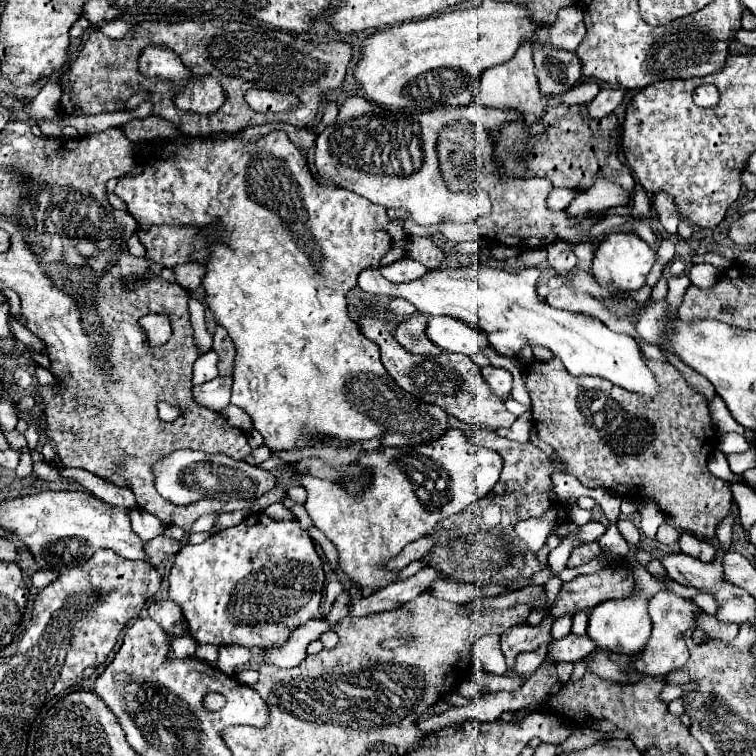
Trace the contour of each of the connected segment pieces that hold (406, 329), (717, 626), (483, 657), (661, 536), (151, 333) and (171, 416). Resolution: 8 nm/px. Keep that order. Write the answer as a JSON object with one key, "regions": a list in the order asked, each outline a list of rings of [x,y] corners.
{"regions":[[[[413,313],[409,319],[399,323],[399,329],[395,331],[395,339],[411,353],[419,355],[439,355],[443,353],[429,337],[425,335],[427,327],[427,315],[423,313]]],[[[697,613],[695,619],[697,619],[697,627],[703,629],[711,639],[719,639],[719,641],[727,641],[729,643],[739,633],[739,627],[735,623],[731,623],[731,625],[721,623],[713,615],[709,615],[709,613]]],[[[487,635],[487,637],[483,637],[483,649],[481,649],[481,643],[475,643],[473,655],[487,673],[505,675],[507,673],[507,663],[505,663],[503,651],[501,651],[501,647],[493,649],[493,645],[499,645],[499,637],[497,635]]],[[[663,523],[663,525],[659,527],[659,531],[657,531],[657,541],[659,541],[659,543],[665,543],[665,545],[677,543],[679,537],[681,537],[681,531],[675,529],[675,527],[671,527],[669,523]]],[[[145,315],[139,321],[139,325],[145,329],[151,347],[159,347],[167,343],[171,337],[171,325],[169,325],[167,315]]],[[[161,402],[158,405],[158,415],[161,420],[165,422],[174,421],[181,415],[181,409],[175,406],[171,406],[168,403]]]]}

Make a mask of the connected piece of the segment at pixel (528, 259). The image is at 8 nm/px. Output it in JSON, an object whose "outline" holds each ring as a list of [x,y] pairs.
{"outline":[[[526,249],[520,252],[517,262],[520,265],[527,267],[537,266],[540,262],[546,260],[547,250],[546,249]]]}

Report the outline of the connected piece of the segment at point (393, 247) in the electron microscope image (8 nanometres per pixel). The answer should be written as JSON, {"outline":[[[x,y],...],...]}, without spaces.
{"outline":[[[273,131],[267,137],[259,139],[257,143],[245,143],[239,137],[215,141],[215,139],[201,139],[195,137],[187,145],[175,145],[169,143],[165,149],[155,149],[149,145],[145,151],[147,157],[147,171],[135,179],[119,179],[115,187],[115,195],[127,203],[129,213],[137,219],[141,227],[151,225],[197,225],[197,227],[213,227],[213,231],[225,239],[225,243],[219,243],[213,247],[213,253],[207,259],[207,275],[203,279],[205,287],[205,301],[209,309],[215,315],[215,321],[223,325],[229,333],[229,337],[235,343],[237,355],[235,355],[235,373],[233,373],[233,395],[231,403],[245,409],[247,415],[253,419],[255,429],[263,435],[265,445],[273,451],[289,451],[295,448],[316,447],[321,439],[337,439],[343,443],[355,443],[365,439],[379,439],[381,447],[415,447],[421,443],[429,443],[439,439],[449,429],[449,415],[439,409],[437,405],[429,405],[425,401],[419,401],[417,397],[403,391],[391,375],[385,371],[381,359],[379,359],[379,347],[371,343],[361,331],[359,325],[347,315],[347,303],[345,293],[355,287],[357,275],[367,267],[383,267],[389,265],[401,257],[405,257],[403,243],[405,233],[399,221],[391,221],[387,217],[387,209],[367,201],[365,197],[359,197],[357,193],[351,193],[347,189],[335,189],[319,185],[313,175],[307,169],[305,157],[299,153],[299,149],[289,141],[287,133]]]}

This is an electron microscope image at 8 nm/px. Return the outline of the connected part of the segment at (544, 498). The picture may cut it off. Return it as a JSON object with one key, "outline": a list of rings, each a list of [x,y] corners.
{"outline":[[[477,429],[475,433],[471,433],[469,439],[475,445],[477,445],[477,441],[481,441],[483,447],[495,449],[503,457],[505,469],[501,471],[501,477],[499,477],[495,489],[487,497],[483,497],[483,499],[475,501],[471,507],[467,507],[467,511],[445,519],[441,523],[441,525],[447,525],[445,529],[455,529],[455,521],[459,521],[459,525],[483,525],[483,529],[499,529],[499,533],[513,533],[513,527],[517,521],[523,521],[529,517],[541,517],[549,507],[553,507],[557,503],[553,485],[551,485],[551,473],[561,471],[561,467],[551,465],[547,461],[547,455],[539,447],[535,447],[531,441],[515,443],[515,441],[499,437],[493,429]]]}

